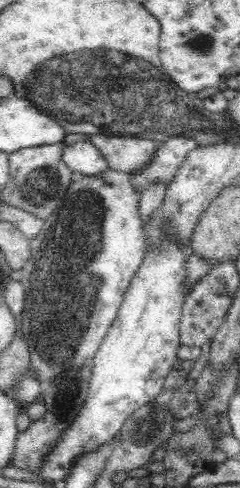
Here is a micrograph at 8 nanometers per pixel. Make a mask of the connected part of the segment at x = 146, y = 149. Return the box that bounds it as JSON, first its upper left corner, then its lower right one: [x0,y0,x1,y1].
[64,132,158,175]

